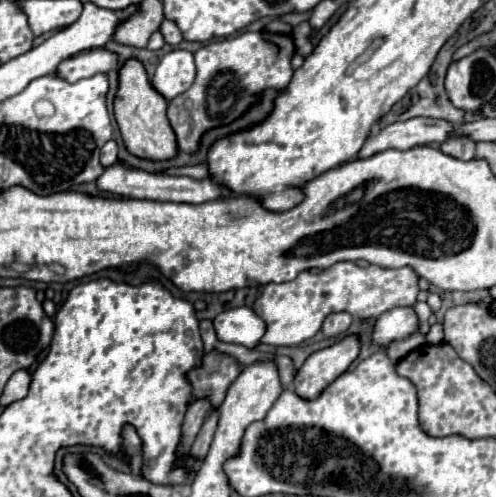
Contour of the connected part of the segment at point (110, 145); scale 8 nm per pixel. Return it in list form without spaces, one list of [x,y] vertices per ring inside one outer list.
[[[108,140],[108,142],[102,146],[100,162],[102,162],[104,166],[112,166],[112,164],[118,162],[118,144],[116,144],[116,140]]]

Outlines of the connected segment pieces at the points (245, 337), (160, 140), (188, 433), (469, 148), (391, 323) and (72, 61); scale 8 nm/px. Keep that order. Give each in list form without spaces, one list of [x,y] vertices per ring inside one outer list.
[[[230,308],[214,318],[214,330],[222,342],[252,348],[264,334],[264,320],[258,318],[250,308]]]
[[[128,58],[118,72],[118,90],[114,98],[114,116],[120,126],[126,148],[140,158],[148,160],[166,160],[172,158],[178,150],[176,134],[166,118],[166,100],[160,92],[154,90],[144,64],[138,58]]]
[[[196,398],[196,400],[190,404],[190,408],[188,408],[188,412],[186,412],[186,418],[184,418],[184,424],[182,424],[182,434],[184,434],[184,438],[182,438],[180,452],[188,452],[188,450],[190,450],[192,442],[194,442],[194,438],[196,438],[200,426],[202,426],[202,422],[204,422],[204,418],[208,416],[210,410],[212,410],[212,404],[210,404],[208,398]]]
[[[450,138],[440,146],[442,152],[448,156],[454,156],[458,160],[472,160],[474,158],[474,148],[476,144],[470,138]]]
[[[394,308],[376,318],[374,342],[386,348],[392,340],[408,338],[418,330],[418,316],[412,308]]]
[[[96,48],[90,52],[82,52],[76,56],[70,56],[58,64],[56,74],[64,80],[78,82],[82,78],[90,78],[94,74],[104,74],[116,66],[116,56],[108,52],[106,48]]]

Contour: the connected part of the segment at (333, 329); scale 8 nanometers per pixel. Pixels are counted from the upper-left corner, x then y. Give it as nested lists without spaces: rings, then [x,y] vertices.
[[[334,312],[334,314],[326,316],[326,320],[322,324],[322,332],[326,338],[330,338],[340,332],[346,332],[350,324],[352,324],[352,316],[348,312]]]

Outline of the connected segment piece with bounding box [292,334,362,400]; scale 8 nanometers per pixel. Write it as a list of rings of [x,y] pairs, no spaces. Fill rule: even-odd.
[[[348,334],[340,342],[314,352],[298,370],[292,386],[294,392],[308,400],[320,396],[320,392],[340,374],[344,374],[348,366],[358,358],[360,346],[360,338],[356,334]]]

